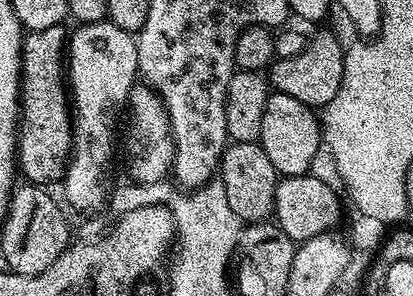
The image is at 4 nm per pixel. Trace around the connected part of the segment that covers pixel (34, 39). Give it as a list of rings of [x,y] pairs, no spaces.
[[[54,25],[45,29],[30,30],[22,38],[21,52],[19,55],[19,130],[17,132],[17,169],[24,173],[30,184],[42,187],[51,187],[51,184],[62,182],[67,174],[67,160],[71,157],[71,130],[73,128],[73,110],[69,100],[69,86],[65,80],[65,50],[69,45],[69,33],[63,25]]]

